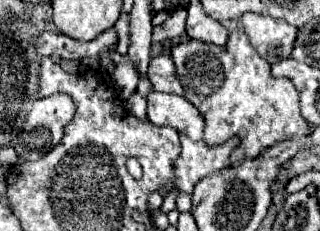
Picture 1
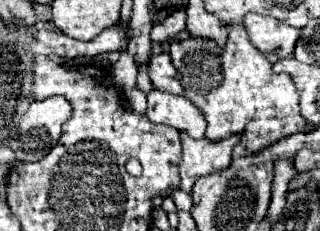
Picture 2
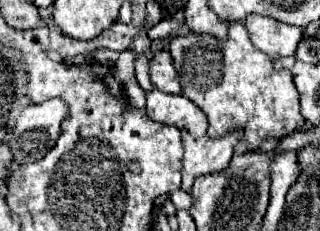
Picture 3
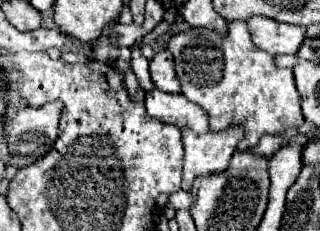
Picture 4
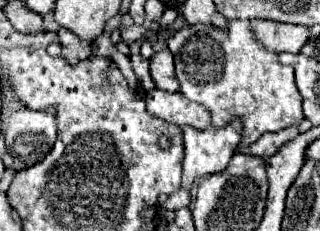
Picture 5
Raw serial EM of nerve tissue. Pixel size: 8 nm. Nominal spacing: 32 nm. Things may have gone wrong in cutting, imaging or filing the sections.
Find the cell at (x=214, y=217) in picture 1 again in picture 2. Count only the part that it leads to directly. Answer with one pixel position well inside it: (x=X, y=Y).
(x=228, y=207)

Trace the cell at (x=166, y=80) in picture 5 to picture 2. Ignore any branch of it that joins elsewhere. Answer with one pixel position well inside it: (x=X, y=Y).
(x=163, y=74)

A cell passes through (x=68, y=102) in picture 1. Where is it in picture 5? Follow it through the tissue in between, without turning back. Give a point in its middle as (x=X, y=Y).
(x=30, y=135)

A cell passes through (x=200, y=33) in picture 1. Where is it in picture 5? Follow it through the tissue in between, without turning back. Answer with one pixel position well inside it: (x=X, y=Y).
(x=200, y=9)

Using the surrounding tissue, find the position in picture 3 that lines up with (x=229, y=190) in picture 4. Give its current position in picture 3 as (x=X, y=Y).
(x=229, y=190)

